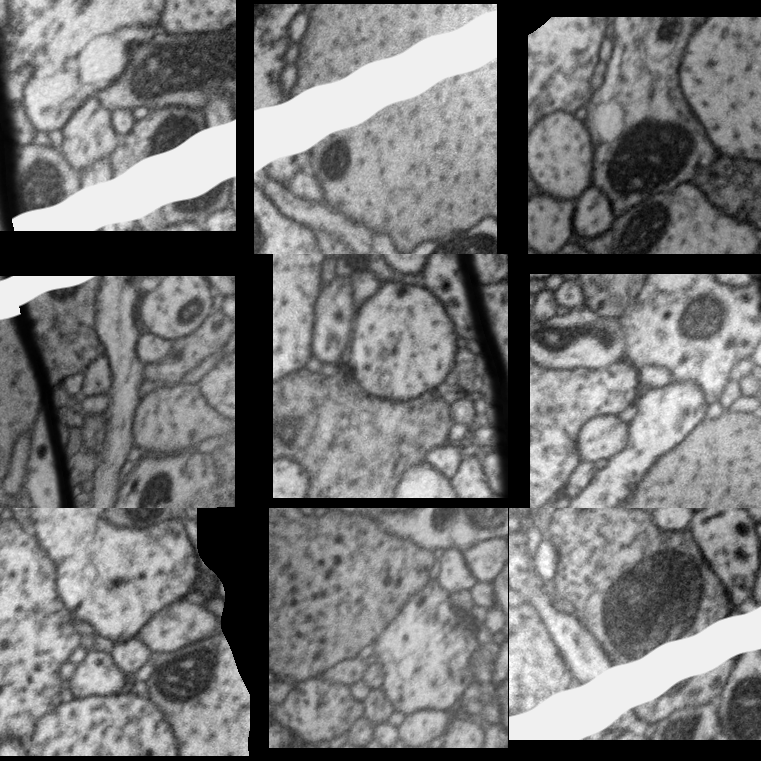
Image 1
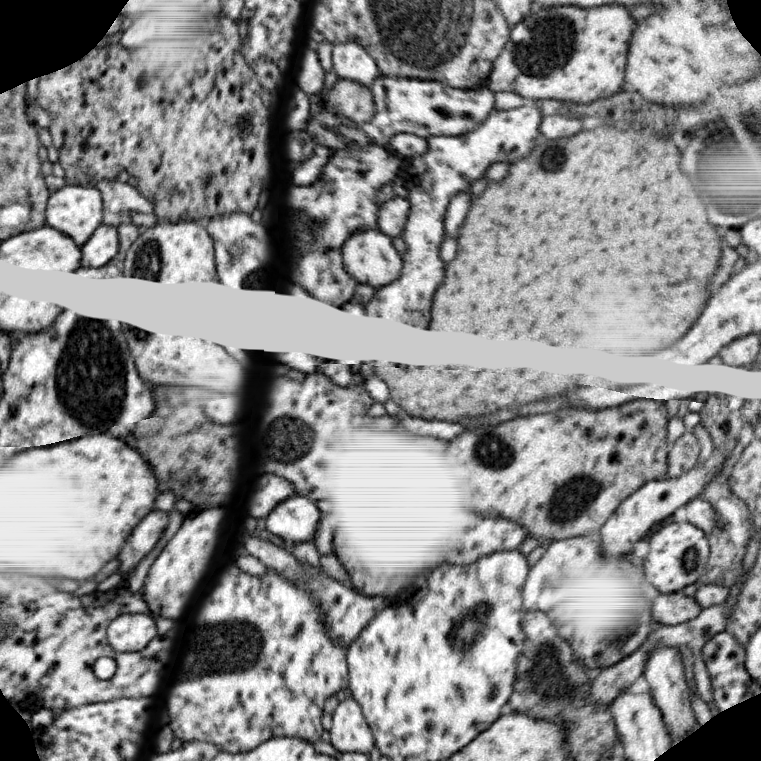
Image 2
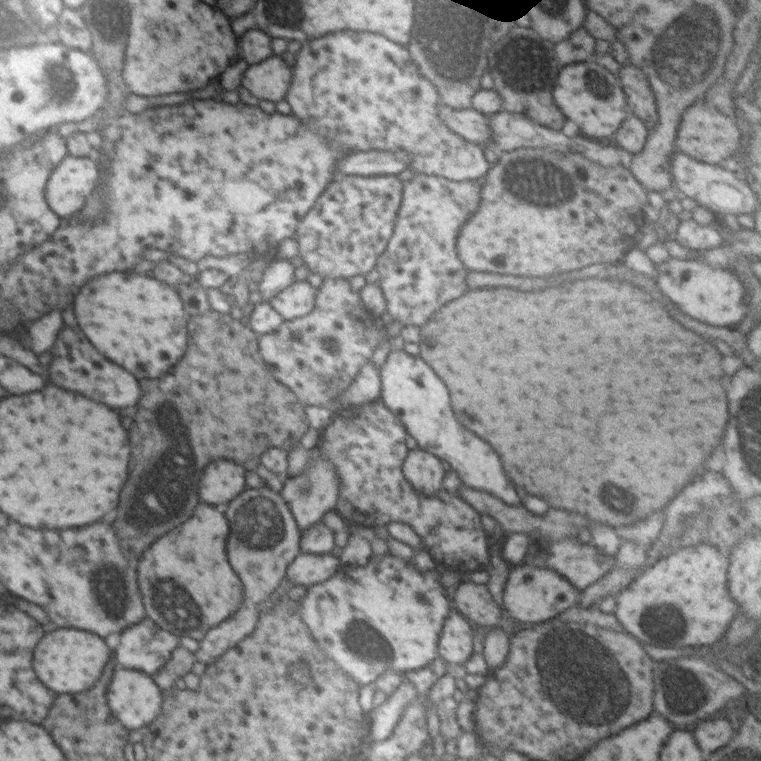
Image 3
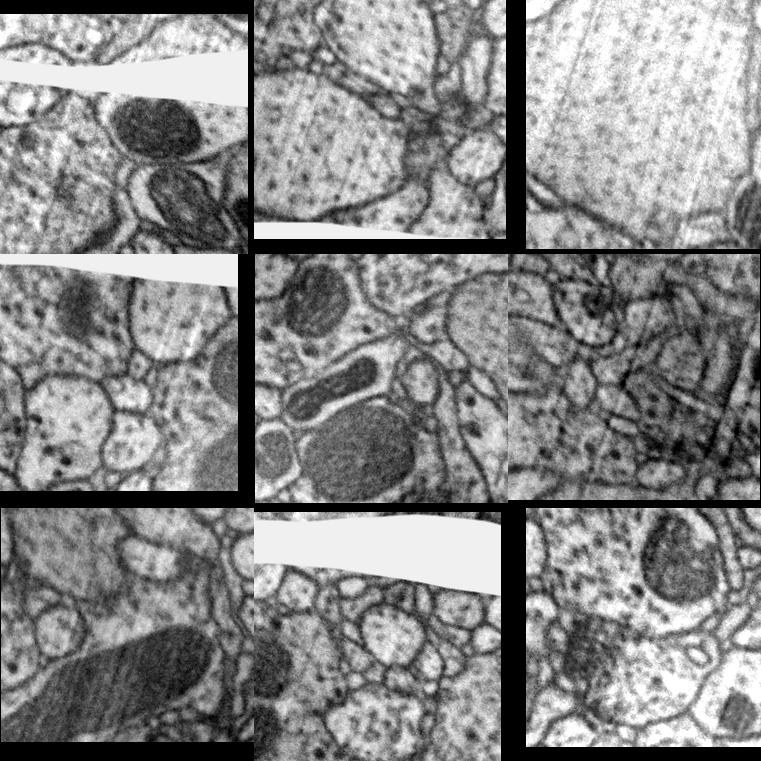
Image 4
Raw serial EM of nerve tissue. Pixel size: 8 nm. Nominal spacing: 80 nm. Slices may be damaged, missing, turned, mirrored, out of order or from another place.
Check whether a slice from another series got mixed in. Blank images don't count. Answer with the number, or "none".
none

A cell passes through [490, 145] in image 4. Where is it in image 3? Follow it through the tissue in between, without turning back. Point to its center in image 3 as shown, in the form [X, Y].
[222, 482]

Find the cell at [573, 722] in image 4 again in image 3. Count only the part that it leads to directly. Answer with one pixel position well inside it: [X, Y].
[280, 274]

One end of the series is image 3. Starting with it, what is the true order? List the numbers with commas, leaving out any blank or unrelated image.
3, 1, 2, 4

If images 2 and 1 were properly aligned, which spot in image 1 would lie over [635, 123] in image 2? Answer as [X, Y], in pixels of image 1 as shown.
[363, 243]

